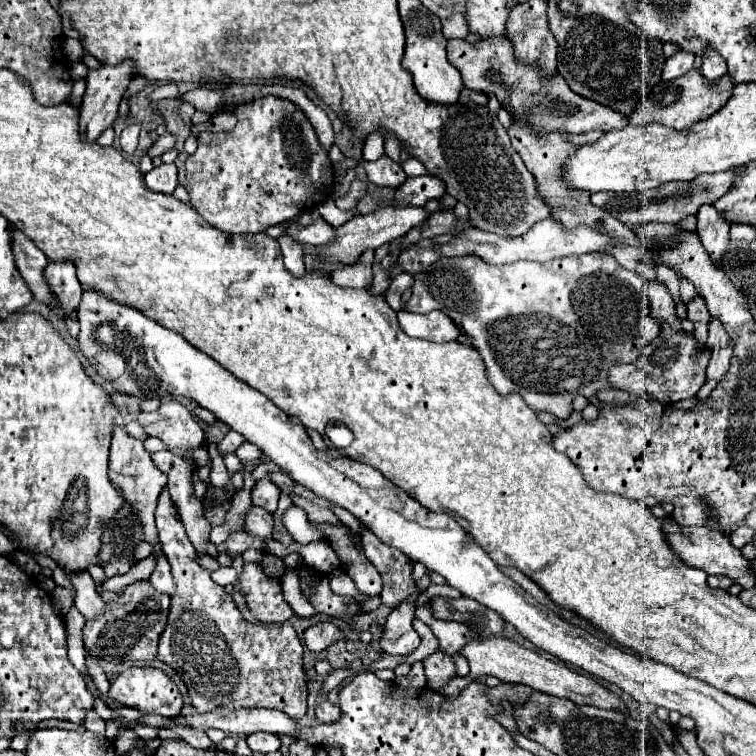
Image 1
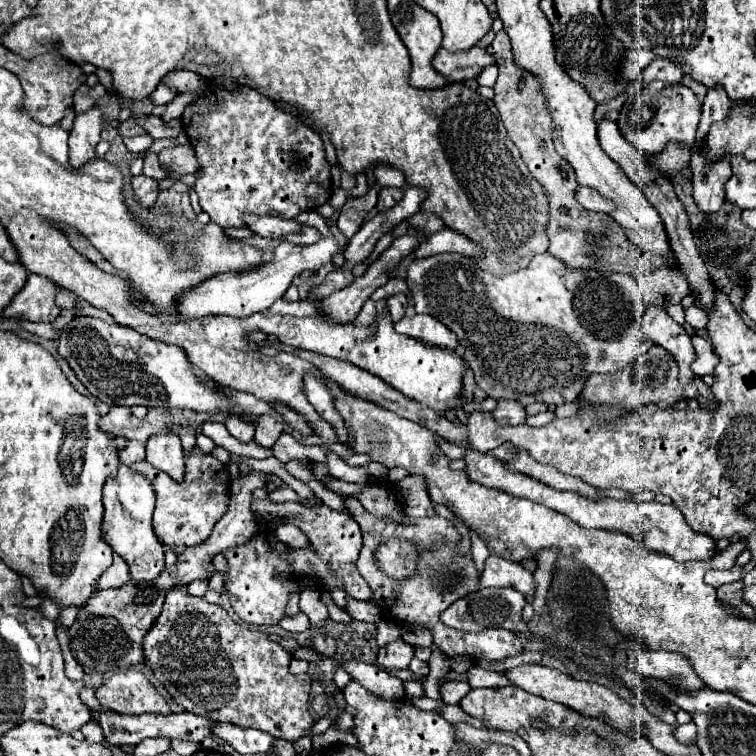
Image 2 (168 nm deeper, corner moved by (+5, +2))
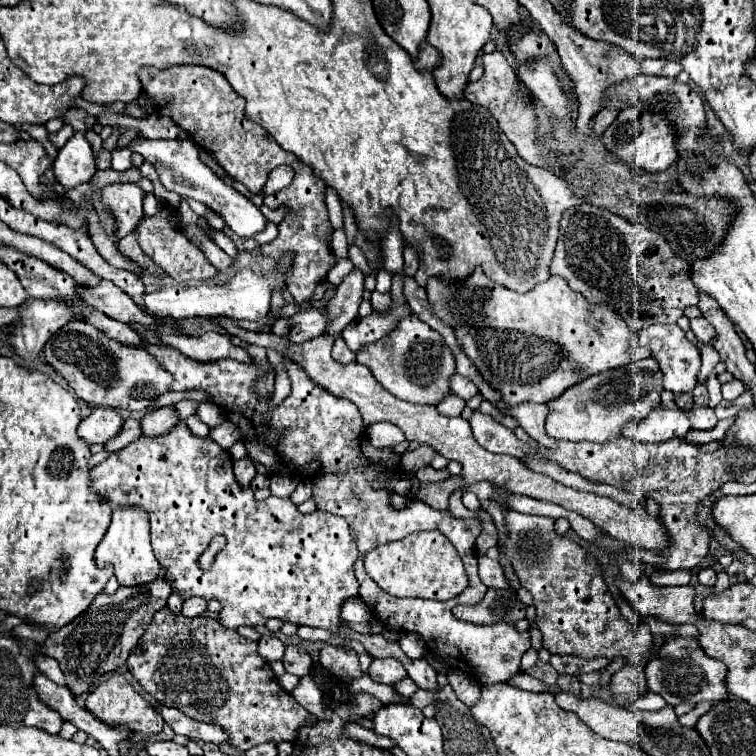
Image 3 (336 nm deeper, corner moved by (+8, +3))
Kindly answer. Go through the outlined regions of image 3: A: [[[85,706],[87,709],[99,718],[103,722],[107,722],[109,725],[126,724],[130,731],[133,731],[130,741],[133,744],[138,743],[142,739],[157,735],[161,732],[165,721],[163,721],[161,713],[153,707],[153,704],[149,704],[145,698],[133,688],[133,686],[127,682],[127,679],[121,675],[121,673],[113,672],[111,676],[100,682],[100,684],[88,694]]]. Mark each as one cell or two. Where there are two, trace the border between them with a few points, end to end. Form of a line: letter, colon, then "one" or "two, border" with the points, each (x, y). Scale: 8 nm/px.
A: one

